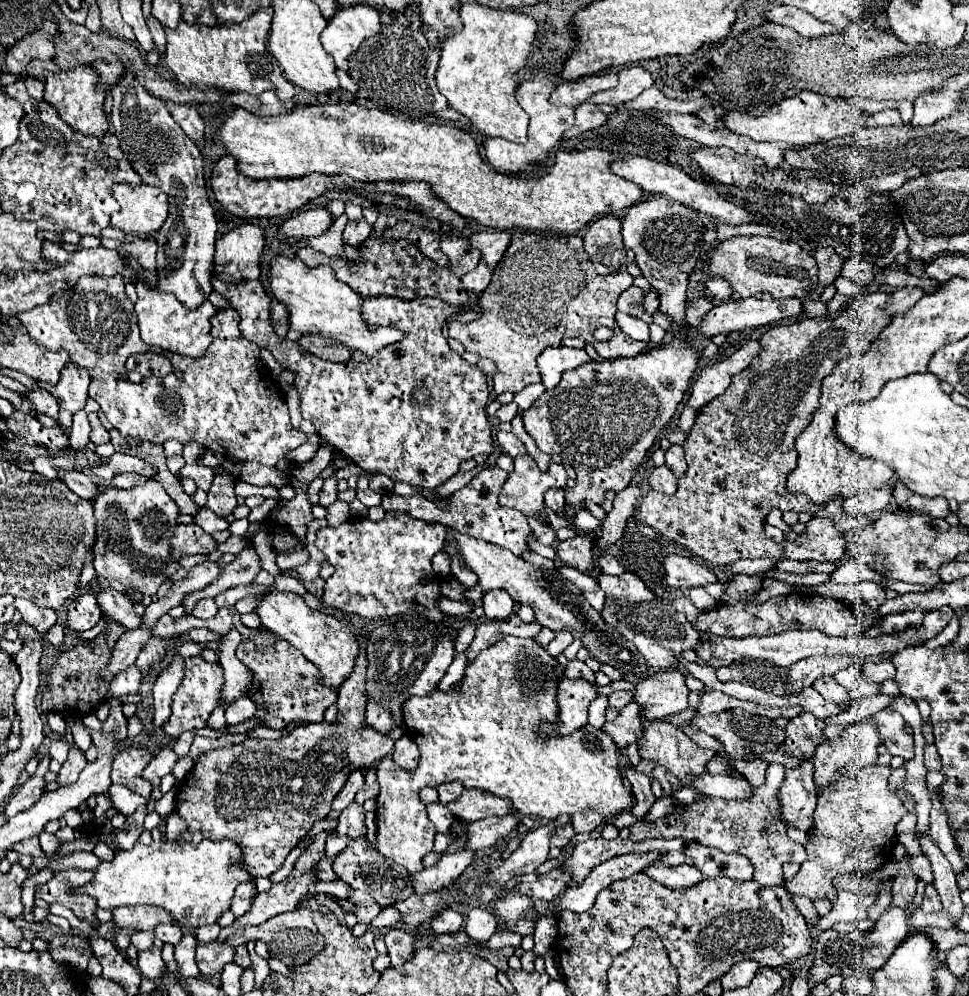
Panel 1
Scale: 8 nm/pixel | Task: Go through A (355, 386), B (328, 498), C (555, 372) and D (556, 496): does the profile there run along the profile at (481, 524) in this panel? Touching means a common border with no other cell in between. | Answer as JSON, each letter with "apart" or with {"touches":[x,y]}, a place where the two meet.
{"A":{"touches":[430,499]},"B":"apart","C":"apart","D":"apart"}

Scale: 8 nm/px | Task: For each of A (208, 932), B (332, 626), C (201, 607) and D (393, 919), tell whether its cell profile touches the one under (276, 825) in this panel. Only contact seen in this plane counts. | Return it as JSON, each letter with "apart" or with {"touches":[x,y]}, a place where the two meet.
{"A":"apart","B":{"touches":[353,667]},"C":"apart","D":"apart"}

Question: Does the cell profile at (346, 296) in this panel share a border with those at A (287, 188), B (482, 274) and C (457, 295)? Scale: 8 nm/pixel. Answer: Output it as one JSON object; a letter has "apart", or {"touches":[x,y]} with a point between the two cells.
{"A":"apart","B":"apart","C":{"touches":[334,273]}}

